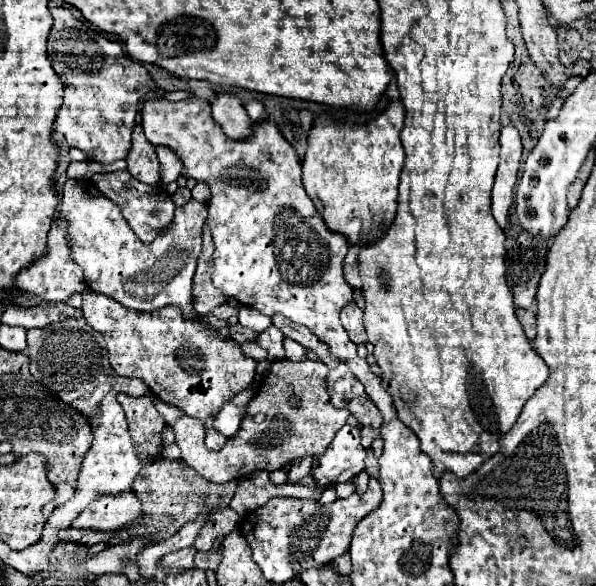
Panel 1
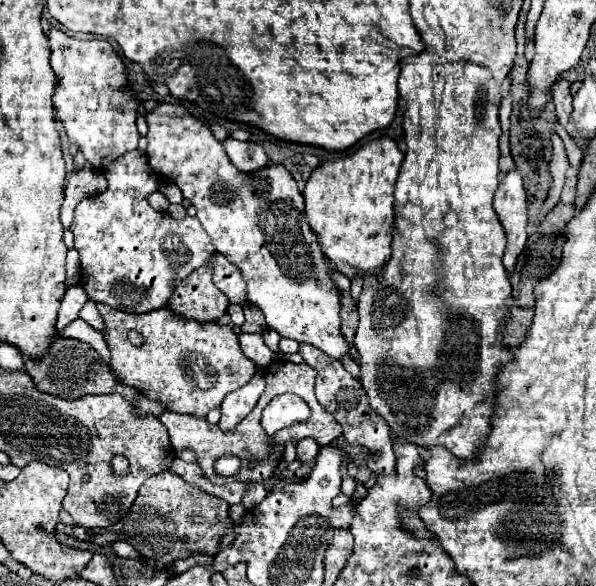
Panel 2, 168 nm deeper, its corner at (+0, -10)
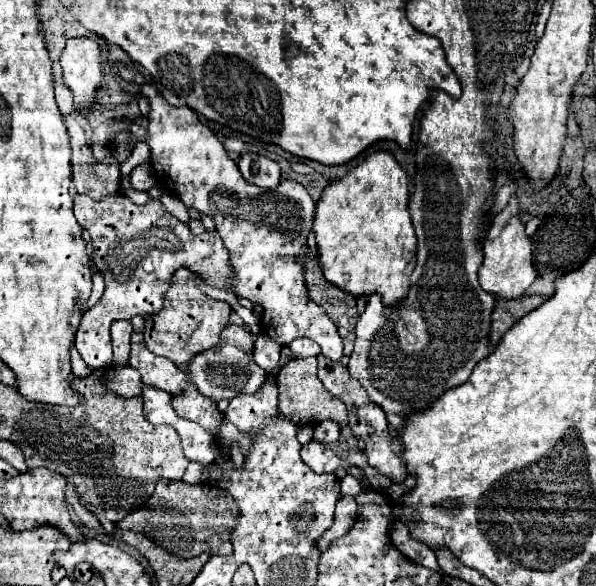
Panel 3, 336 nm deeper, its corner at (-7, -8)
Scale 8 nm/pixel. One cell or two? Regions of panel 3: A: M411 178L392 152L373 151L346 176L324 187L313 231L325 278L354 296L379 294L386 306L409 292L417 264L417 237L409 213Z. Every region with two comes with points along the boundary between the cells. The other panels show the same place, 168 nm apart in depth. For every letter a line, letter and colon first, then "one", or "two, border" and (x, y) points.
A: one

